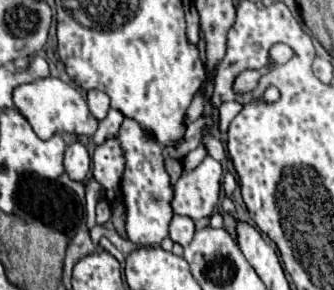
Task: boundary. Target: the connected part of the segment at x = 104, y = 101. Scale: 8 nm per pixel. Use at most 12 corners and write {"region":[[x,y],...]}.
{"region":[[99,90],[87,92],[91,114],[103,120],[109,112],[109,98]]}

